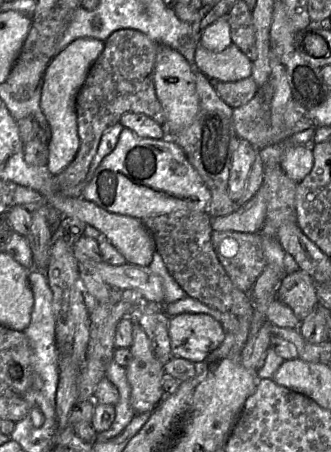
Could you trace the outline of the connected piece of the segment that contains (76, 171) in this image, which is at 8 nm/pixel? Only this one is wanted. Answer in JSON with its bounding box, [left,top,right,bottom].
[54,29,166,191]

